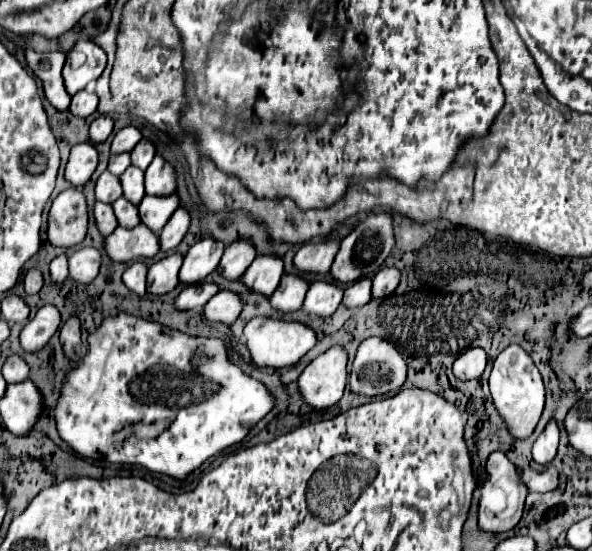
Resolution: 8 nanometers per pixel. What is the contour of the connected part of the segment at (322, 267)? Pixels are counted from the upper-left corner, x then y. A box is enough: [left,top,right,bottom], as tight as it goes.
[293,240,339,274]

